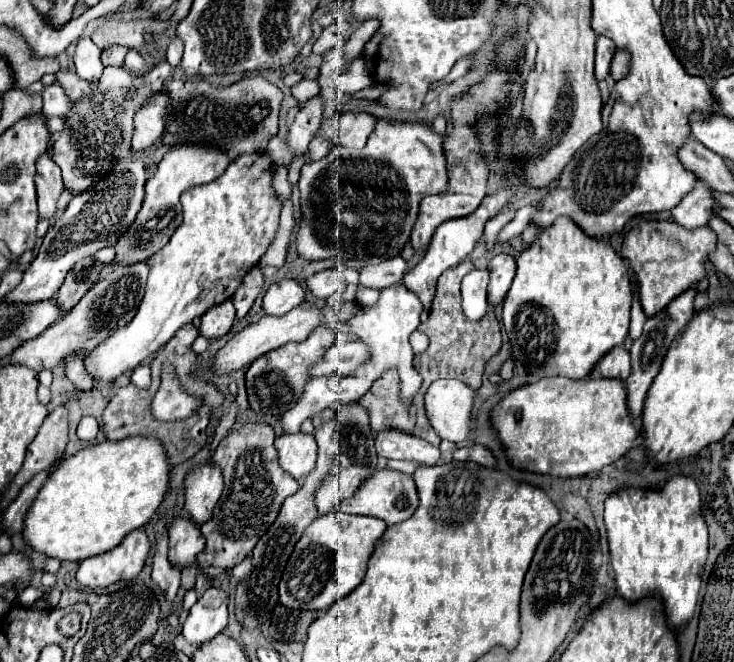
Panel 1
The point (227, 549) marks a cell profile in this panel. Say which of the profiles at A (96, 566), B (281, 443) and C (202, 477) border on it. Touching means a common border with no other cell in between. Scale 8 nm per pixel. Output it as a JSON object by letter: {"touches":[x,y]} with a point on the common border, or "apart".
{"A":"apart","B":{"touches":[280,465]},"C":{"touches":[220,493]}}

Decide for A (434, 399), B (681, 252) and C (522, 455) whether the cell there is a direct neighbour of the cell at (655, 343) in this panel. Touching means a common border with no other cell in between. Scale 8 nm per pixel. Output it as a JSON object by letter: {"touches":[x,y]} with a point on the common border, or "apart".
{"A":"apart","B":{"touches":[671,300]},"C":{"touches":[628,406]}}

